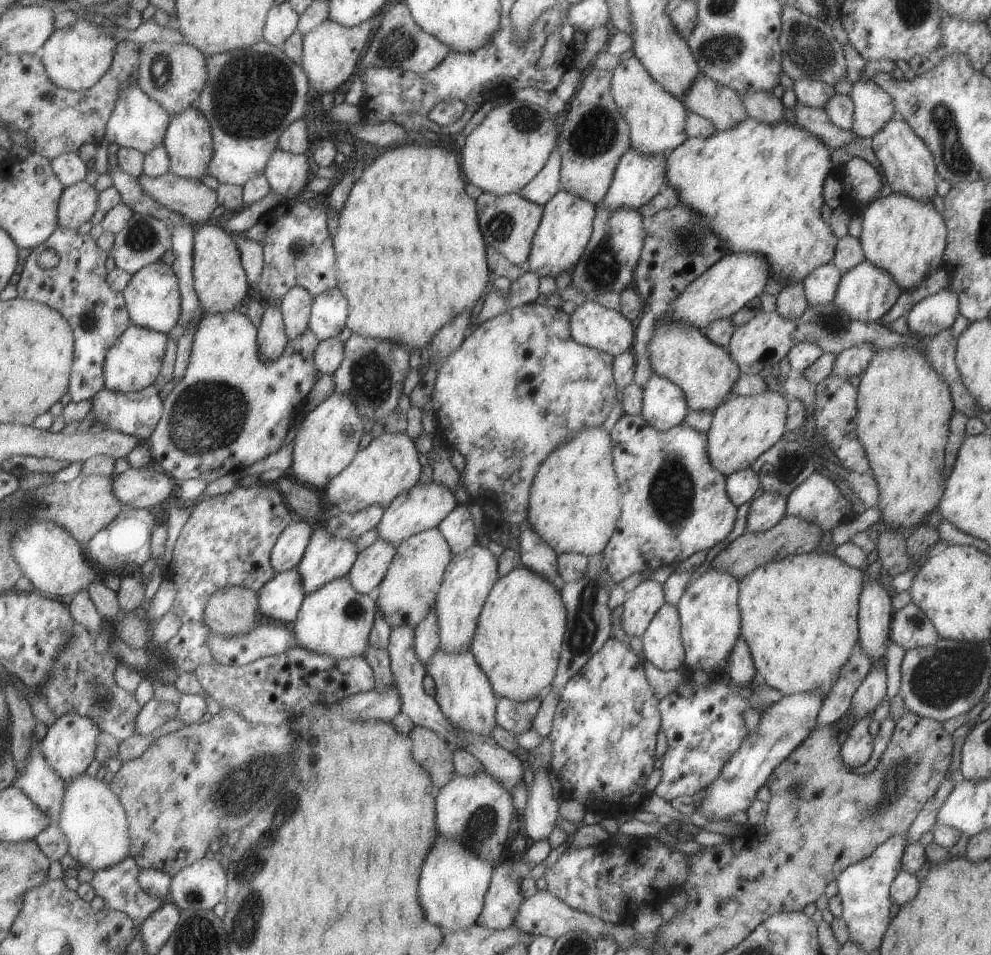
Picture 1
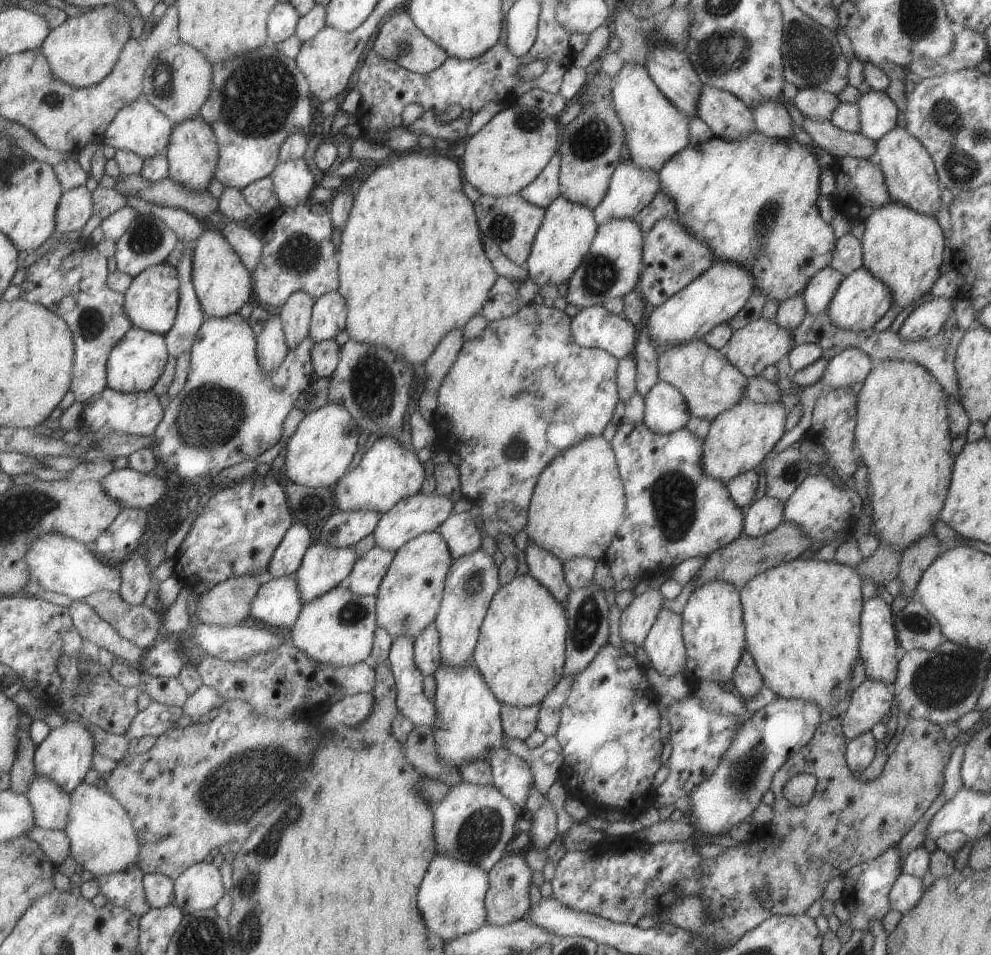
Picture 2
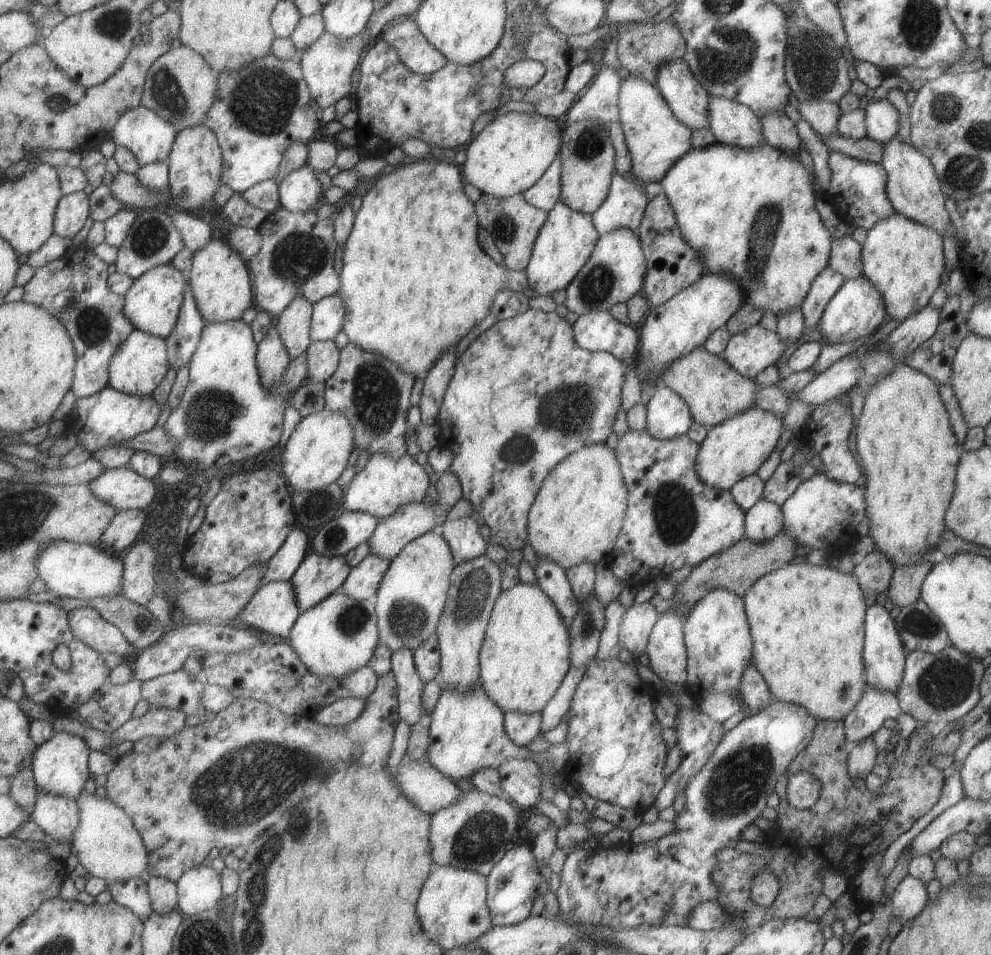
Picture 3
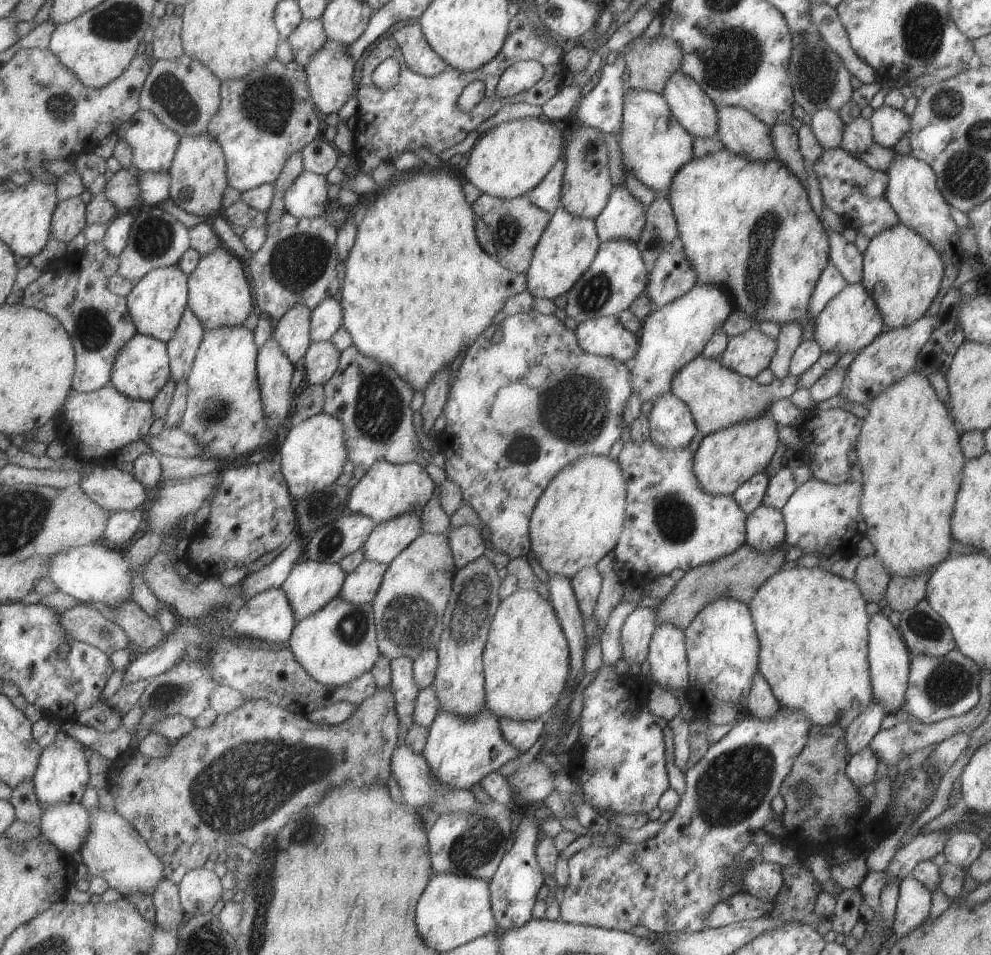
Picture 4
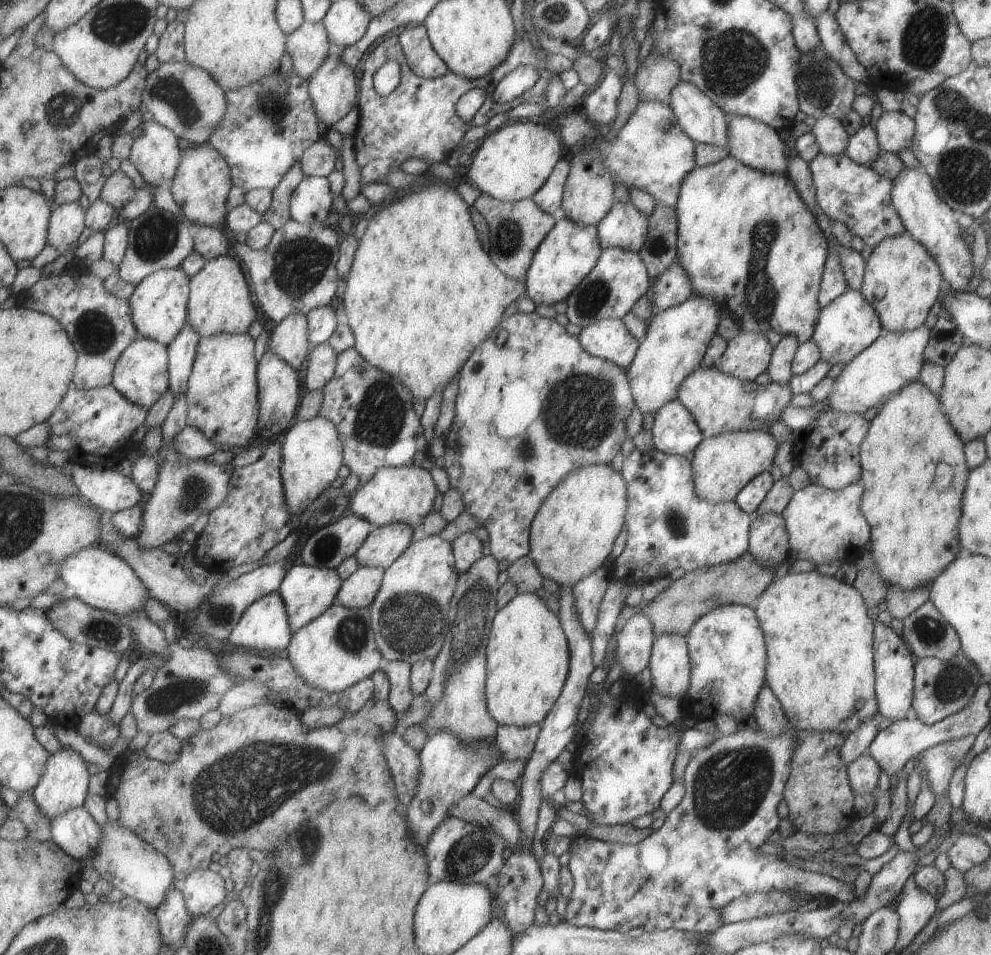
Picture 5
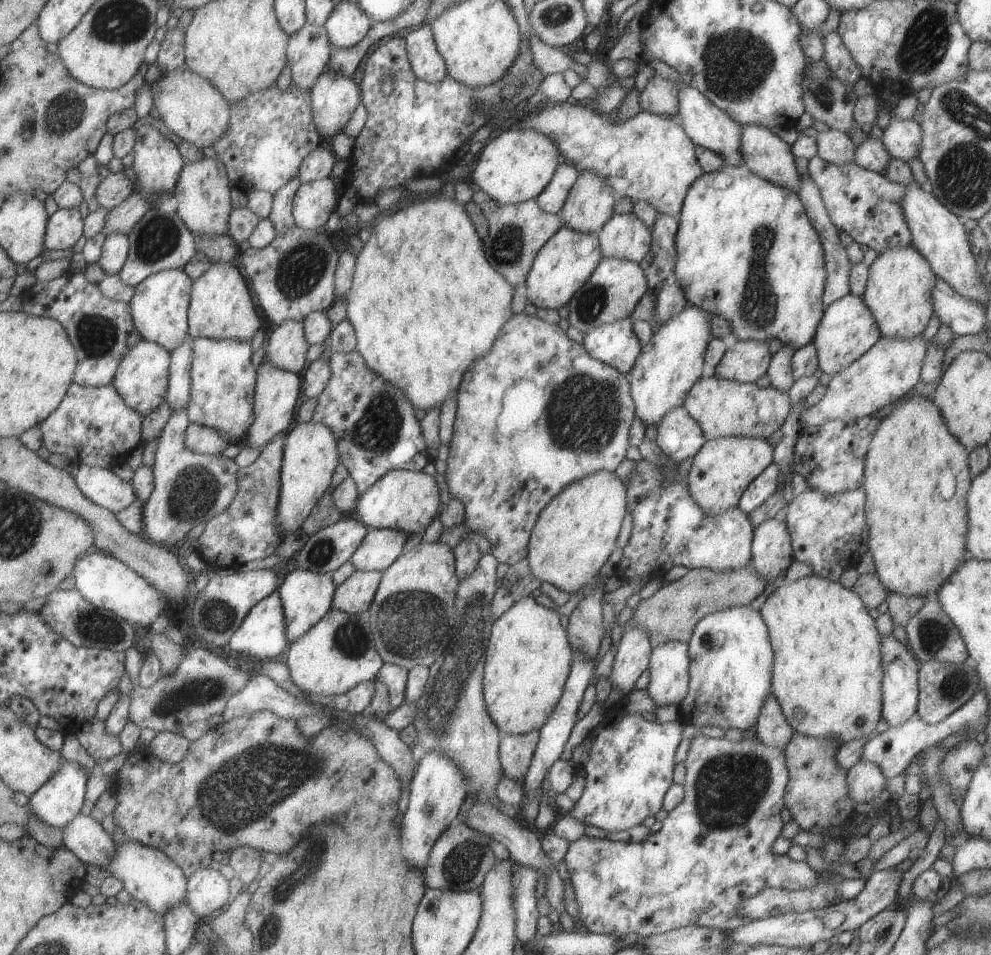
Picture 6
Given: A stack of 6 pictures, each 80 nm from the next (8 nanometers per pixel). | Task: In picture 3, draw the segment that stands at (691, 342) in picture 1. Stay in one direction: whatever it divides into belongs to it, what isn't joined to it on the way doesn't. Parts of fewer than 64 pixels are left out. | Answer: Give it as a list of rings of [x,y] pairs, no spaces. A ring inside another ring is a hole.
[[[702,346],[672,361],[659,377],[660,384],[669,387],[687,404],[691,418],[706,428],[718,425],[728,416],[755,407],[754,396],[758,384],[741,376],[720,355],[707,352]]]

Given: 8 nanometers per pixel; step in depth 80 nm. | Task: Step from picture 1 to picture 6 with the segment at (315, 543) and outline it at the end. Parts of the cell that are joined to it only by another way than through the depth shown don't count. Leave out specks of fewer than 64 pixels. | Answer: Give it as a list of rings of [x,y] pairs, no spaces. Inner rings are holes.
[[[295,569],[289,572],[283,583],[276,590],[279,593],[282,609],[283,624],[287,644],[294,643],[300,636],[303,636],[321,617],[331,609],[332,596],[335,590],[330,573],[317,574],[309,571]]]

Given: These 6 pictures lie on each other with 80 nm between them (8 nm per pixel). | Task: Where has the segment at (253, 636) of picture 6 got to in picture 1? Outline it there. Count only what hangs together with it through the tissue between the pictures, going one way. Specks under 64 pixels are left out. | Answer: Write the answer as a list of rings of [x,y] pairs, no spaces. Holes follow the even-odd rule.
[[[296,569],[275,574],[257,592],[257,615],[291,624],[305,596]]]

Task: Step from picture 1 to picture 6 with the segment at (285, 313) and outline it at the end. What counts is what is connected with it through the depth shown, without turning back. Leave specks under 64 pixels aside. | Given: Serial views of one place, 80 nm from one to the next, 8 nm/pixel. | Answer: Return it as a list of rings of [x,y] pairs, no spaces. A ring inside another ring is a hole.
[[[282,322],[269,334],[264,349],[264,360],[275,368],[296,374],[303,370],[307,341],[301,322]]]

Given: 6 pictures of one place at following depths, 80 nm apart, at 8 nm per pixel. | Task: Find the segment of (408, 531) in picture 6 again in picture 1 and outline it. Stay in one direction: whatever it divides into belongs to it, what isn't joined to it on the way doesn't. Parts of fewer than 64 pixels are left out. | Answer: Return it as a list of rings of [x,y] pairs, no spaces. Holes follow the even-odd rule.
[[[382,433],[371,439],[370,443],[359,452],[355,453],[353,460],[337,476],[328,480],[325,490],[325,498],[331,502],[341,513],[354,513],[362,508],[377,505],[387,508],[387,505],[401,493],[406,493],[412,486],[418,483],[422,466],[417,459],[417,451],[414,442],[403,433]]]

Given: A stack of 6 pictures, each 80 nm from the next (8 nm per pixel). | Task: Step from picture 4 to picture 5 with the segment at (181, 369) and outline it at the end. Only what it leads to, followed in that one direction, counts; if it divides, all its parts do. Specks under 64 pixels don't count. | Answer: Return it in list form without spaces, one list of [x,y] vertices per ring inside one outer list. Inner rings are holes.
[[[186,322],[185,326],[179,331],[178,336],[167,347],[167,391],[174,398],[186,393],[198,338],[198,334]]]

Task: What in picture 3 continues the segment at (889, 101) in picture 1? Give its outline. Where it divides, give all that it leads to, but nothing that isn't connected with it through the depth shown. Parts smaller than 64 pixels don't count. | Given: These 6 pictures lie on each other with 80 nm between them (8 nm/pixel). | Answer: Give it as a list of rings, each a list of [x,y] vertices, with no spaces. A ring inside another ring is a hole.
[[[887,99],[868,102],[864,115],[867,137],[871,140],[885,144],[897,134],[899,114]]]

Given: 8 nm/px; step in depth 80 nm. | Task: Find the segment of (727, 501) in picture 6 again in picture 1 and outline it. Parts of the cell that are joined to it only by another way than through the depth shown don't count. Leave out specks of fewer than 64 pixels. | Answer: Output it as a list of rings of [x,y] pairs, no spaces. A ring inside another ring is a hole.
[[[765,389],[753,397],[733,396],[721,403],[713,412],[707,432],[707,458],[711,468],[724,477],[735,471],[746,469],[770,446],[781,439],[785,411],[789,396]]]

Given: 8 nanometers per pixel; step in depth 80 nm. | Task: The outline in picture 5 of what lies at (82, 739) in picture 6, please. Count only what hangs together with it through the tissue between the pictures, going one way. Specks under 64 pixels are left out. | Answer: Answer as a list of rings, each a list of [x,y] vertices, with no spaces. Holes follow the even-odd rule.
[[[94,710],[81,718],[77,730],[84,740],[100,749],[110,747],[119,736],[119,729],[106,717]]]

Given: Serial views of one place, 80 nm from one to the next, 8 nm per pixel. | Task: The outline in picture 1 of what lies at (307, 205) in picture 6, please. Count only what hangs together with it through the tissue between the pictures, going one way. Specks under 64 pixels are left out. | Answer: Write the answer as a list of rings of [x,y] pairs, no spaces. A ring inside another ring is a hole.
[[[277,148],[270,154],[262,175],[270,188],[287,202],[296,200],[297,194],[308,188],[313,172],[309,169],[307,154],[294,155]]]

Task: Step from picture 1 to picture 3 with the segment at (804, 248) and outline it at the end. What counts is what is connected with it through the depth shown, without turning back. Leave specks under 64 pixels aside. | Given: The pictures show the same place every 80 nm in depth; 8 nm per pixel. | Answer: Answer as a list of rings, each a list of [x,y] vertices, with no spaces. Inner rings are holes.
[[[766,142],[754,149],[742,149],[723,143],[715,143],[702,149],[691,148],[680,159],[677,159],[670,169],[667,169],[667,172],[658,183],[673,209],[678,224],[677,232],[701,259],[704,274],[721,273],[731,277],[738,284],[743,294],[743,301],[747,301],[753,308],[761,311],[762,314],[771,312],[777,317],[780,314],[789,312],[791,309],[800,308],[807,291],[810,289],[812,280],[828,266],[833,232],[827,230],[819,219],[819,214],[813,206],[816,200],[812,189],[812,180],[797,157],[795,159],[789,158],[786,154],[767,145]]]

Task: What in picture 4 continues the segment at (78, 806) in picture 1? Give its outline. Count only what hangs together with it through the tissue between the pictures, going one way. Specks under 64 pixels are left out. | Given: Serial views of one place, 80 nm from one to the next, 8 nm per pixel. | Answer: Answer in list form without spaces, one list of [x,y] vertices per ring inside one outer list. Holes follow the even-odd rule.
[[[98,809],[88,813],[88,832],[79,852],[86,870],[93,876],[103,878],[109,888],[114,888],[123,896],[139,893],[152,898],[157,883],[165,879],[160,858],[151,852],[145,839],[139,836],[131,824],[115,811],[105,812]]]

